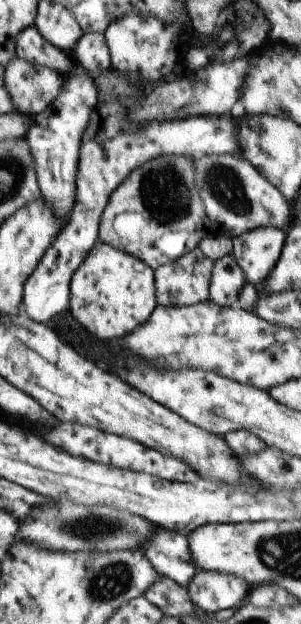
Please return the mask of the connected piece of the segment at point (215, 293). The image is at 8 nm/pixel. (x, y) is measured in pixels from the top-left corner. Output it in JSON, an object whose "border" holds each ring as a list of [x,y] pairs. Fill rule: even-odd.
{"border":[[[233,254],[221,257],[215,262],[210,281],[210,299],[218,306],[236,305],[245,285],[245,273]]]}

